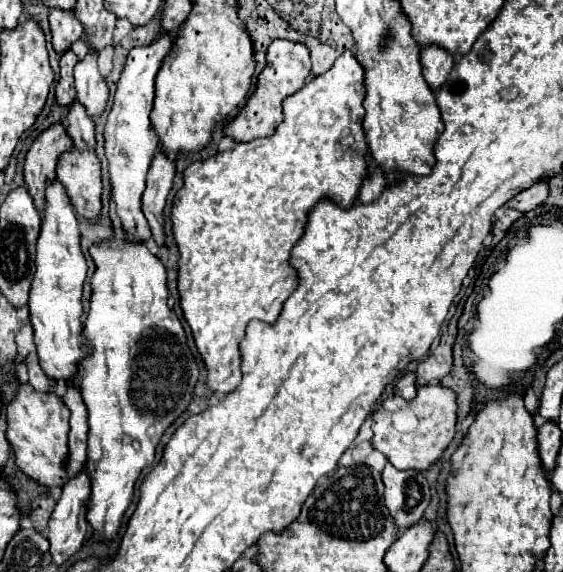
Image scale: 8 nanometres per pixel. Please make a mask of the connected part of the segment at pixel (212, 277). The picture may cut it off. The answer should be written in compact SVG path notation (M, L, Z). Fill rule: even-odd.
M346 50L326 74L320 74L286 98L282 104L284 122L272 136L238 144L230 152L218 152L186 168L184 186L176 192L172 206L172 232L180 248L178 290L184 318L194 332L196 346L208 368L206 384L212 392L228 394L240 384L240 342L246 336L248 322L262 320L274 324L284 300L296 290L300 278L290 264L290 254L304 236L310 210L322 200L330 200L344 210L354 206L368 170L368 144L362 132L364 96L364 66L352 50ZM348 134L354 136L354 144L344 150L342 140Z

